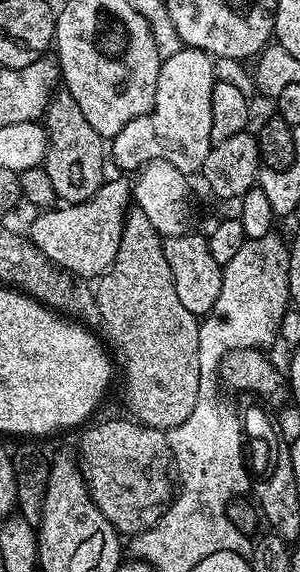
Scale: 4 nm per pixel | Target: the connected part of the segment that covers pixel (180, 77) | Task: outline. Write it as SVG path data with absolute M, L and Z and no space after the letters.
M181 46L179 50L163 60L153 108L110 139L111 162L113 159L124 171L136 173L148 162L168 161L182 173L197 174L214 145L210 137L210 97L218 81L217 64L213 56L196 47Z

